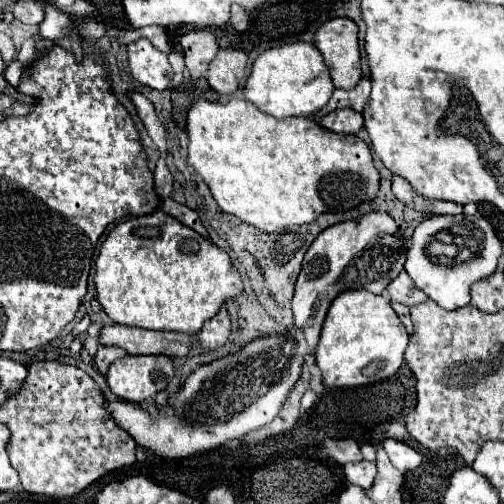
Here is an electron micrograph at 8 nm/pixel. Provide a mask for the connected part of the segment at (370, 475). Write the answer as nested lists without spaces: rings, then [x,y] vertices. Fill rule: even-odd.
[[[357,462],[357,464],[347,464],[343,468],[345,478],[357,486],[361,486],[363,490],[369,490],[373,486],[373,480],[377,476],[377,466],[375,462]]]

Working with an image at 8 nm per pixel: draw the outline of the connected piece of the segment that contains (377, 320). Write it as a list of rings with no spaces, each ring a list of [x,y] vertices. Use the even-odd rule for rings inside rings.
[[[369,290],[341,292],[329,306],[321,340],[315,350],[315,362],[331,388],[355,388],[393,376],[403,364],[409,334],[399,322],[391,302]]]

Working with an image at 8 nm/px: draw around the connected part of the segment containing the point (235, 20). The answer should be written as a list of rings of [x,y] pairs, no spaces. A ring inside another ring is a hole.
[[[233,4],[231,6],[231,26],[237,30],[237,32],[245,32],[250,25],[250,18],[247,12],[239,6],[239,4]]]

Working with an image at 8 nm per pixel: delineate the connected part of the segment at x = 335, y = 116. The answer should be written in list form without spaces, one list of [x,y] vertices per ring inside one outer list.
[[[343,108],[337,112],[329,112],[319,120],[319,124],[331,132],[355,136],[363,128],[363,116],[359,112],[353,112],[351,108]]]

